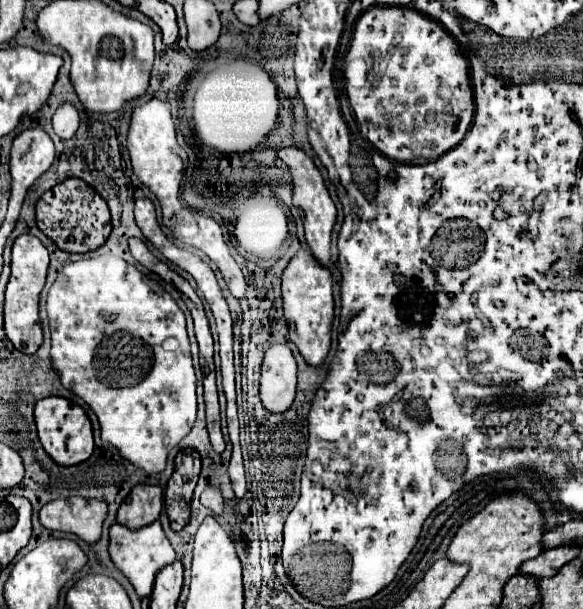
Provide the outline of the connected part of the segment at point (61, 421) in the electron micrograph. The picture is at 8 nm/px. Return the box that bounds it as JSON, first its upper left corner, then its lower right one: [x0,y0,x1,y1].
[35,397,93,467]

